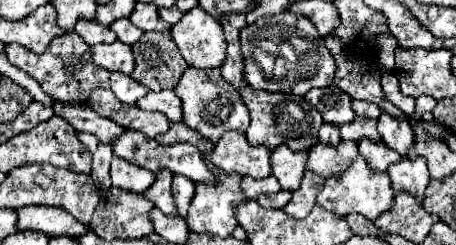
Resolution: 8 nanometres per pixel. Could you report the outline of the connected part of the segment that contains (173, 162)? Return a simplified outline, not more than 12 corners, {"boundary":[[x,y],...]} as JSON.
{"boundary":[[126,130],[112,150],[152,172],[214,184],[200,150]]}

